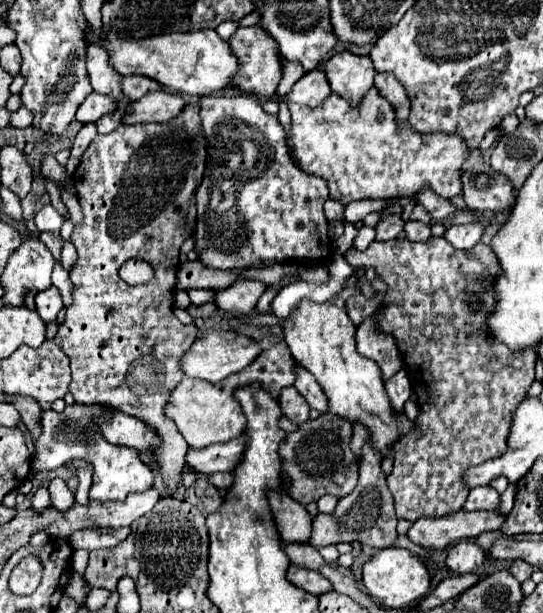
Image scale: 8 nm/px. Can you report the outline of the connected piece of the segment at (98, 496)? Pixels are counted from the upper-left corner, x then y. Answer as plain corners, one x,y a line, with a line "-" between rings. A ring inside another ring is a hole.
71,405
65,407
63,413
55,411
43,411
41,413
41,435
33,443
35,455
31,461
31,471
51,471
59,465
65,465
67,461
87,461
93,465
93,482
89,489
89,499
93,501
123,501
129,493
141,493
153,487
153,471
149,465
141,463
137,457
137,451
131,447
117,447
109,445
103,435
99,433
99,427
91,423
95,415
109,415
111,409
105,409
101,405
-
65,431
77,431
81,435
65,435

